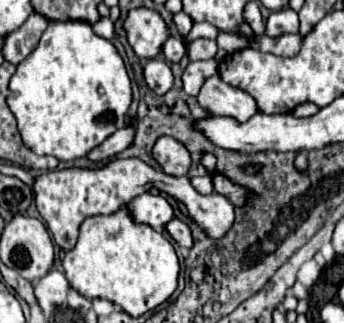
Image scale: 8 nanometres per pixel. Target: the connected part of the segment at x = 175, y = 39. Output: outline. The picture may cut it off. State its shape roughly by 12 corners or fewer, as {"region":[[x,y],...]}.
{"region":[[171,36],[163,44],[163,56],[181,62],[187,54],[185,42]]}

